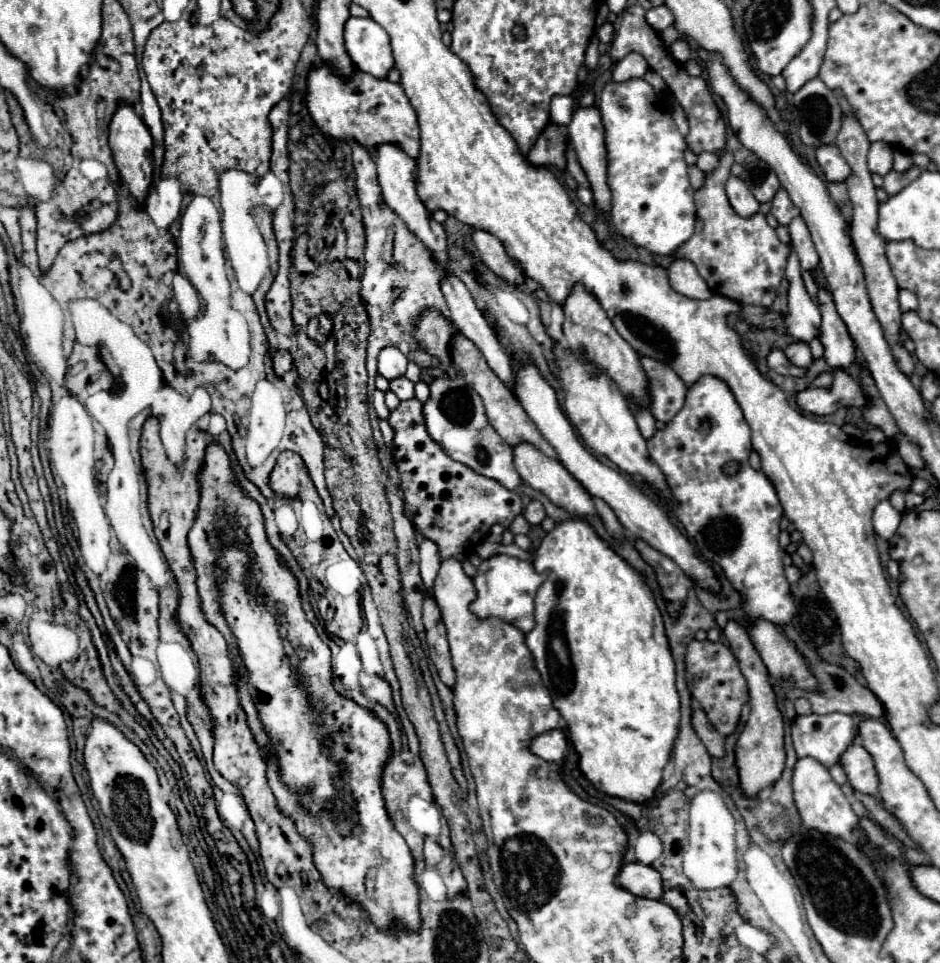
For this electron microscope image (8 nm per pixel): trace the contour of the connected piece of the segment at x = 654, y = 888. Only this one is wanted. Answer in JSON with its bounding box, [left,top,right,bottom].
[617,863,661,899]

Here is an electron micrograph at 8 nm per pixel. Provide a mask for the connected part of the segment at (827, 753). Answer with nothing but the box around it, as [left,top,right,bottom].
[791,713,855,767]

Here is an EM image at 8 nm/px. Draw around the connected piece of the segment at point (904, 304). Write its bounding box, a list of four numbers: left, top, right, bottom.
[899,289,917,311]

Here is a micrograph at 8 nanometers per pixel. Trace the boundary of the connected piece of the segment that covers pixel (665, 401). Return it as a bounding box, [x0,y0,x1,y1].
[639,353,687,423]

